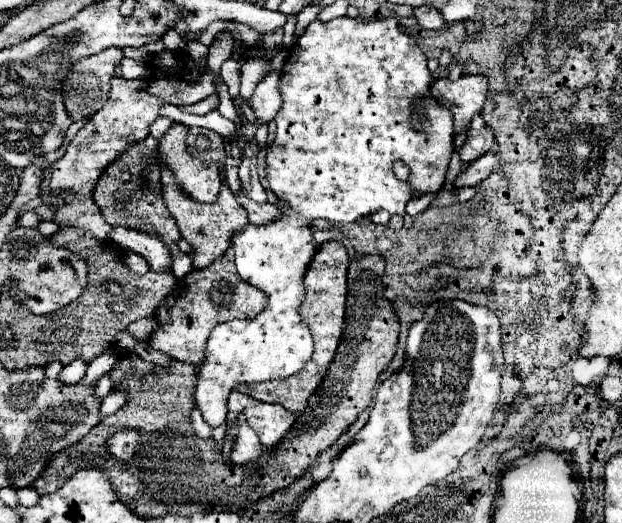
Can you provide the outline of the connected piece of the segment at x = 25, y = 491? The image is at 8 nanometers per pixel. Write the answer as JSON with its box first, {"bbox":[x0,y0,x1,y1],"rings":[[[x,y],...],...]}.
{"bbox":[17,488,39,507],"rings":[[[19,488],[17,490],[17,497],[19,503],[25,507],[35,505],[37,500],[39,500],[39,494],[33,488]]]}

